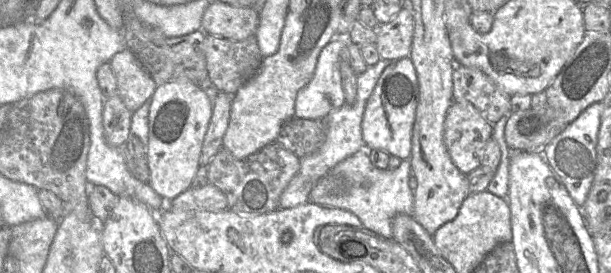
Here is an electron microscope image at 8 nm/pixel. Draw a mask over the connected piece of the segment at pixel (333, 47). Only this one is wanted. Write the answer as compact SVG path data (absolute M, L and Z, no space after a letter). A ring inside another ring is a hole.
M349 34L333 38L321 50L311 81L297 94L295 117L324 120L332 110L345 104L340 61L348 44Z

